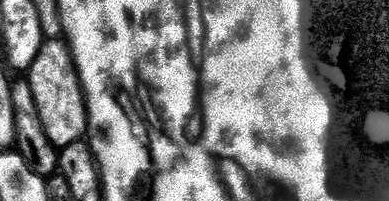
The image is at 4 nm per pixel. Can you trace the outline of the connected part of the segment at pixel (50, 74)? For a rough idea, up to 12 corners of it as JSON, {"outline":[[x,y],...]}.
{"outline":[[62,40],[43,41],[28,81],[56,148],[87,137],[86,93]]}

